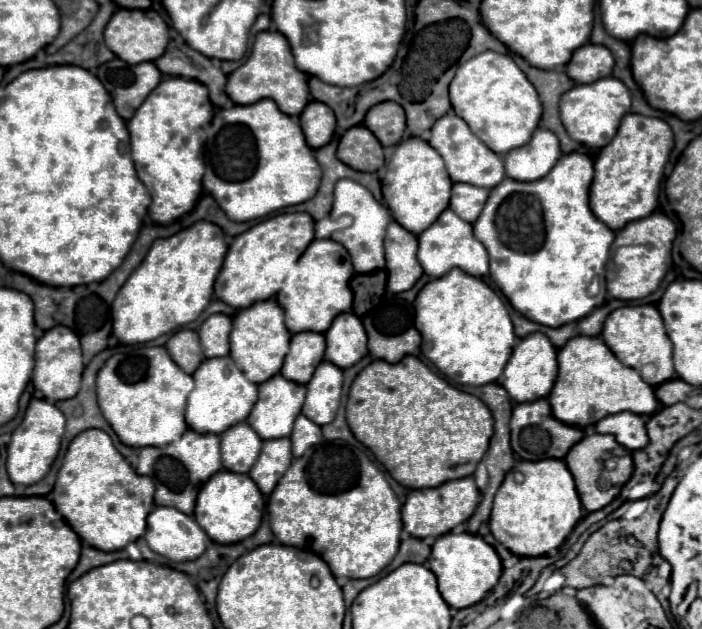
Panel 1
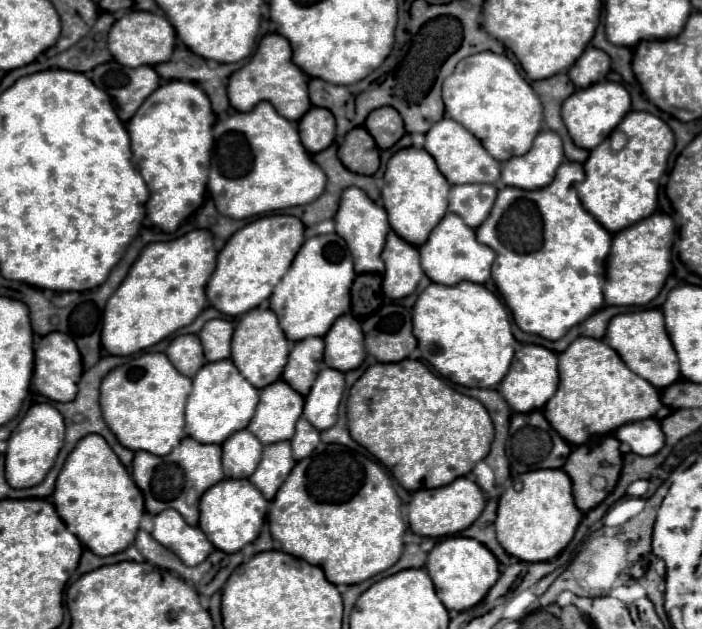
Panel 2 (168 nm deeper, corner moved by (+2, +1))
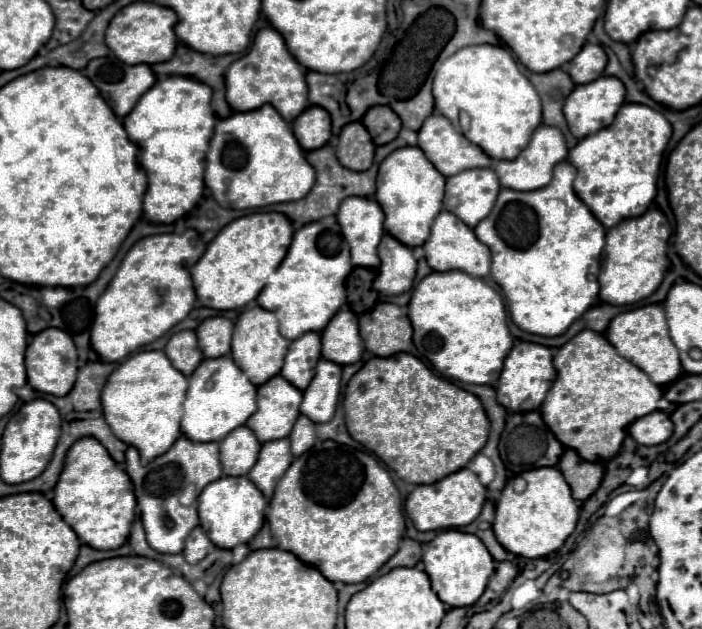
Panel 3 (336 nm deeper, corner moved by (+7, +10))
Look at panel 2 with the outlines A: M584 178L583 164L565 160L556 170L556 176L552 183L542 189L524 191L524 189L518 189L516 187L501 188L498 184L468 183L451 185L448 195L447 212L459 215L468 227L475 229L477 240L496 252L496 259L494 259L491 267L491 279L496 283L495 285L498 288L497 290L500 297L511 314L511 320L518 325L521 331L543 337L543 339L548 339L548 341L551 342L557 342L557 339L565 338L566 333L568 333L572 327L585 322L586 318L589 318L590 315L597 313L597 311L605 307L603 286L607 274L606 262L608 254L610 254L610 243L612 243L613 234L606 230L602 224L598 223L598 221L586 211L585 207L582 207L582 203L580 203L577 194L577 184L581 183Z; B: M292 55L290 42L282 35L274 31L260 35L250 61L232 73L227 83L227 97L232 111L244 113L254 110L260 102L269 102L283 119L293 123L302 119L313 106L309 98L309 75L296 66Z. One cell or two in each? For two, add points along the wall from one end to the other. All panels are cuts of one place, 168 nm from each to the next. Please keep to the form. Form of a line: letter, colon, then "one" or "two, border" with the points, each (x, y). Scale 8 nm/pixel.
A: two, border (500, 187), (489, 213), (475, 230)
B: one

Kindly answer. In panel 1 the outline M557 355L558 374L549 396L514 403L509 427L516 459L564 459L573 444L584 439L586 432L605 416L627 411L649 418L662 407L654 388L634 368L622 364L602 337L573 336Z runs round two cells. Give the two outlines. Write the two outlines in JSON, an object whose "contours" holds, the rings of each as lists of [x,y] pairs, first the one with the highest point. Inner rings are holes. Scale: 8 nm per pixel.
{"contours":[[[[573,336],[557,354],[558,374],[547,396],[552,414],[564,424],[579,425],[586,432],[596,422],[617,412],[632,412],[649,418],[662,407],[654,395],[654,388],[642,380],[642,376],[622,364],[599,336]]],[[[547,398],[539,400],[514,403],[511,419],[509,421],[511,431],[511,447],[516,459],[543,460],[547,458],[564,459],[579,440],[584,439],[586,431],[579,425],[564,424],[552,414],[551,405]]]]}

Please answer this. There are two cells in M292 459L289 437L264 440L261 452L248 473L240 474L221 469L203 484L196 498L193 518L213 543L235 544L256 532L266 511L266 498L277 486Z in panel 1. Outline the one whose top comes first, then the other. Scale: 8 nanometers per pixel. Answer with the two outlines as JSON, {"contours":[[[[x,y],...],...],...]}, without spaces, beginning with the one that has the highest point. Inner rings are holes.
{"contours":[[[[289,437],[264,440],[262,449],[248,475],[265,497],[273,491],[280,477],[292,463],[293,454]]],[[[221,469],[200,488],[193,518],[213,543],[235,544],[256,532],[266,511],[266,505],[265,495],[257,488],[248,473],[240,474]]]]}

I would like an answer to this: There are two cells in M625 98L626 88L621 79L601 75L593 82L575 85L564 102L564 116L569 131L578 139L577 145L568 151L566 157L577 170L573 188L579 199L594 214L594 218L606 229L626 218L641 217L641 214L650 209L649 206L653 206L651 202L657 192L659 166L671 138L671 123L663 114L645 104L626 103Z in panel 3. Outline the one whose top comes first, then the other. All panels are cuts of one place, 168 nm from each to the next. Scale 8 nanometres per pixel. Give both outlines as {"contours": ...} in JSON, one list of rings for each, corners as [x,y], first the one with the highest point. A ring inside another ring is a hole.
{"contours":[[[[614,76],[596,78],[593,82],[585,85],[575,85],[572,93],[564,102],[564,116],[574,138],[585,138],[591,134],[596,134],[599,130],[611,126],[616,118],[617,111],[621,105],[626,103],[626,88],[621,79]]],[[[624,103],[617,111],[613,124],[596,134],[585,136],[577,141],[577,145],[568,151],[566,159],[575,166],[577,173],[573,181],[573,188],[579,199],[601,222],[606,229],[612,228],[626,218],[641,217],[649,206],[653,206],[653,198],[657,192],[657,176],[659,166],[663,160],[663,152],[671,138],[671,123],[657,110],[645,104]]]]}

